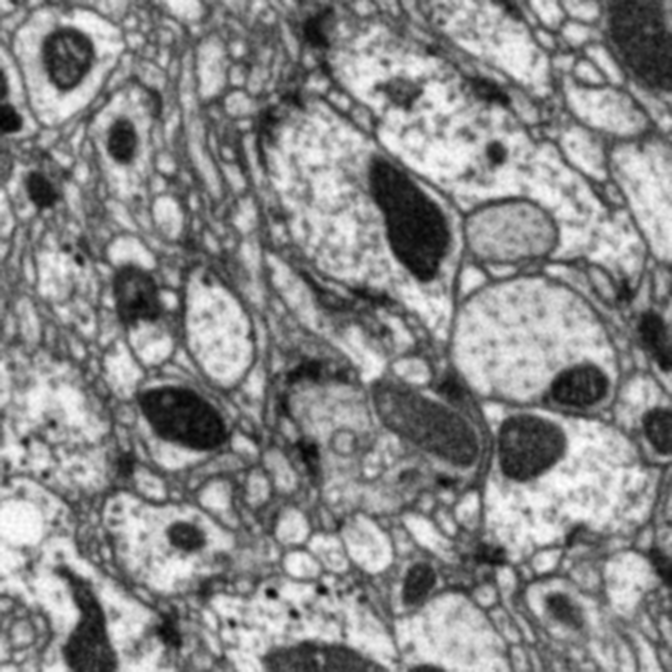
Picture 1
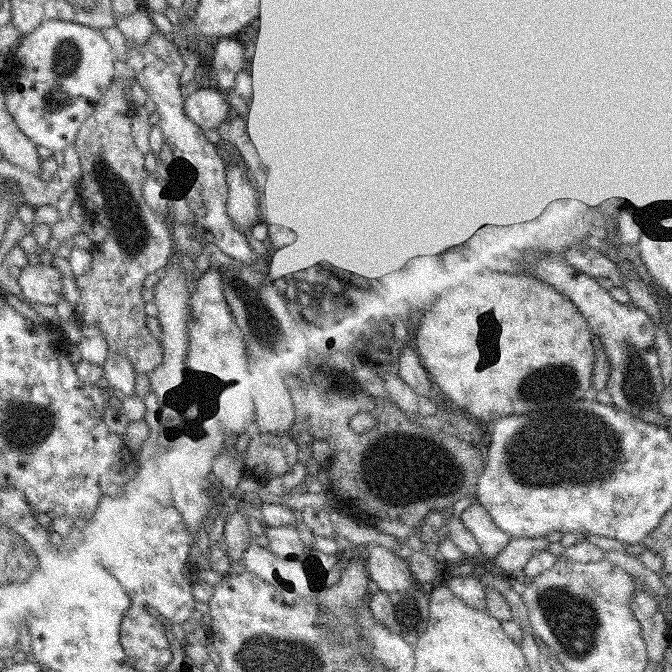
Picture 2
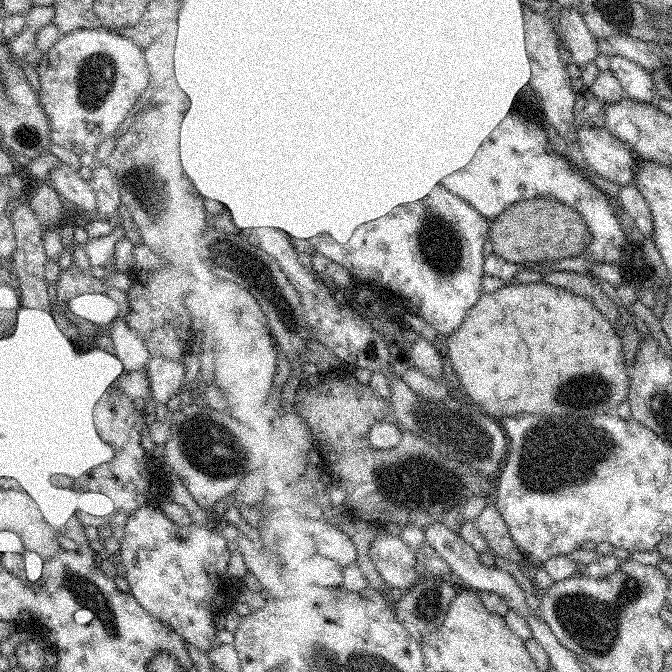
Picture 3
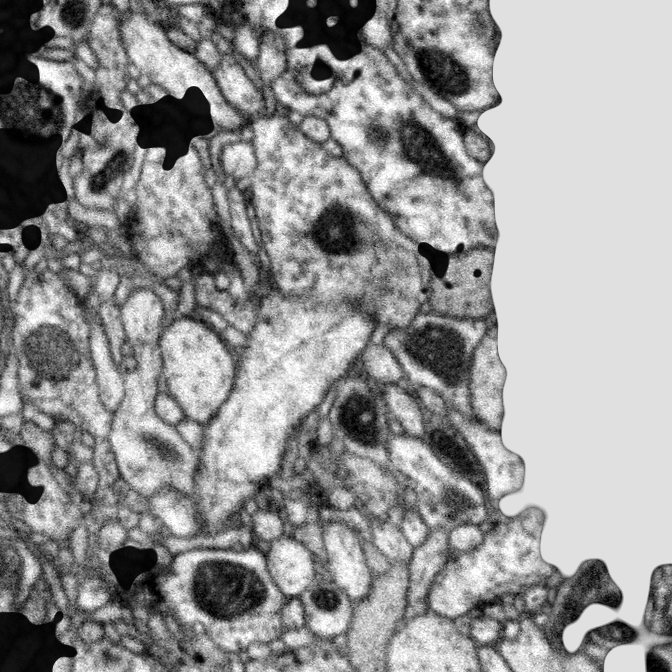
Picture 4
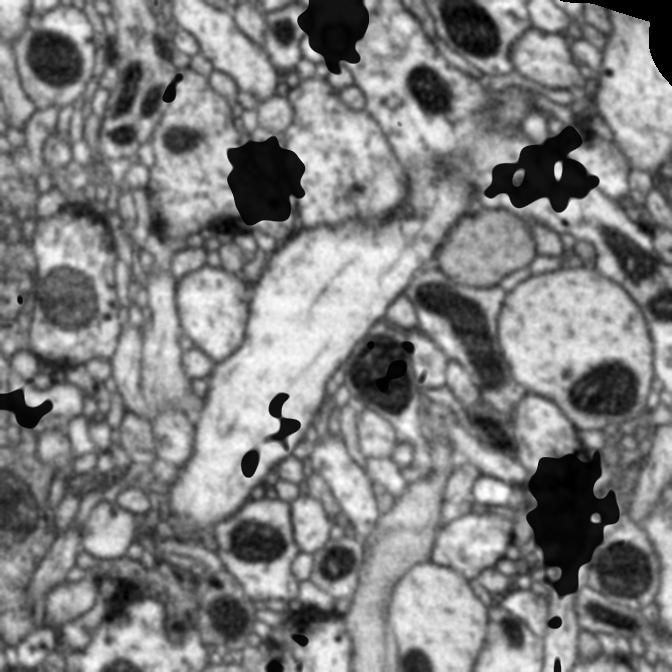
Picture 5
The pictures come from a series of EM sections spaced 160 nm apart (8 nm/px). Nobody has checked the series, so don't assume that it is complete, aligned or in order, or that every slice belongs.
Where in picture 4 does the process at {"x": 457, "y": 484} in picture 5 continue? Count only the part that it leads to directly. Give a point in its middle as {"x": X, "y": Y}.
{"x": 425, "y": 561}

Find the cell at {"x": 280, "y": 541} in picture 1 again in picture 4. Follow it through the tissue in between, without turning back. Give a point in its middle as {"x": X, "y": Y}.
{"x": 291, "y": 566}

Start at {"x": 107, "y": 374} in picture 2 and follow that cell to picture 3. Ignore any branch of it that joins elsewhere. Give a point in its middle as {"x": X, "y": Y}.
{"x": 164, "y": 376}

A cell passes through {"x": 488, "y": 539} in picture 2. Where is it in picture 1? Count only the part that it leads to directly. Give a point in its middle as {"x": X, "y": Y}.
{"x": 467, "y": 512}

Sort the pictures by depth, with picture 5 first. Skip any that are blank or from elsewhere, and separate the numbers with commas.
5, 4, 1, 3, 2

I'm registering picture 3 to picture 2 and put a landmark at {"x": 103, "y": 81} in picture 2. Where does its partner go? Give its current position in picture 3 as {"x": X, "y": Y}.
{"x": 137, "y": 97}

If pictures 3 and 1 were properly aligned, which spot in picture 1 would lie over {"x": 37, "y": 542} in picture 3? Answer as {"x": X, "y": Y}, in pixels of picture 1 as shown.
{"x": 12, "y": 522}

